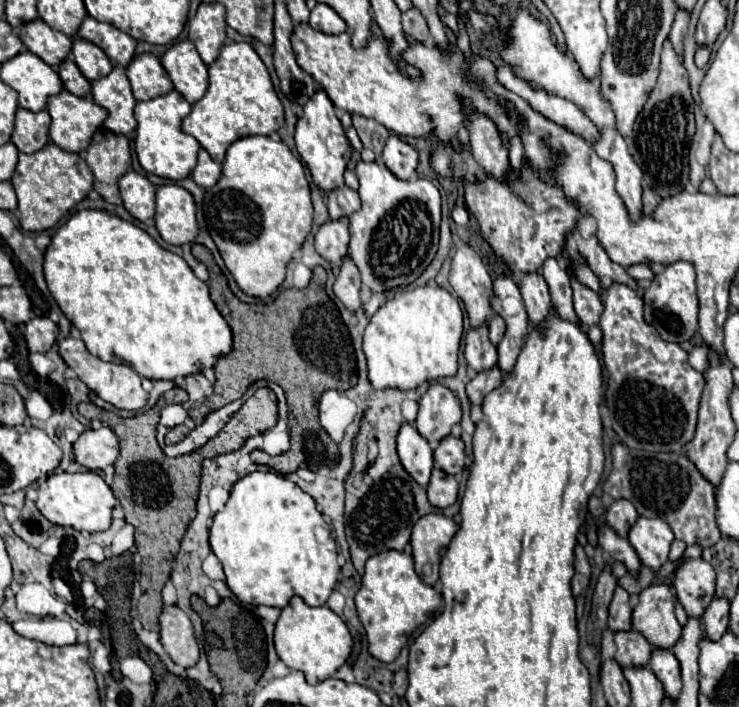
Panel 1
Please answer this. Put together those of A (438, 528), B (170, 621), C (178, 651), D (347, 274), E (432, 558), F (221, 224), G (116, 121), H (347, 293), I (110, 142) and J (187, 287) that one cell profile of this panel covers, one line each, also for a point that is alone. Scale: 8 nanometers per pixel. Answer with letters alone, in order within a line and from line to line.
A E
B C
D H
F
G
I
J

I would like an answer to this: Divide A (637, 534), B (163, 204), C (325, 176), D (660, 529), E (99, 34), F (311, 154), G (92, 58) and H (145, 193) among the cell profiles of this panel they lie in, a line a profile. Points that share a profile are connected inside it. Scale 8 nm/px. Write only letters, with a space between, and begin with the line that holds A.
A D
B
C F
E
G
H

